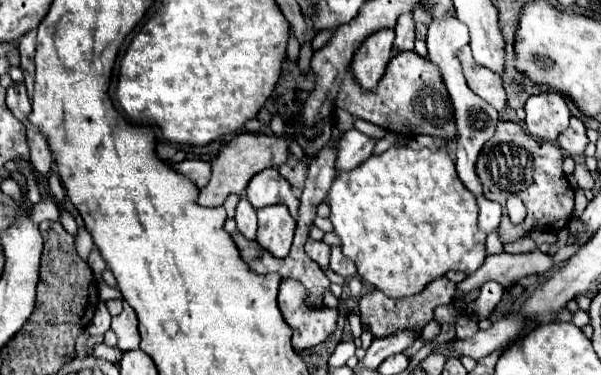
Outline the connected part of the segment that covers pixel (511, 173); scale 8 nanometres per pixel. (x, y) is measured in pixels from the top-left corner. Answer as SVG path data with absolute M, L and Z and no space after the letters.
M499 121L495 135L491 137L491 141L483 145L483 151L479 153L479 163L475 163L475 171L479 175L479 181L483 185L483 195L487 199L505 205L509 195L517 195L527 207L527 217L525 223L521 225L513 225L507 217L507 209L503 207L503 217L499 225L499 237L503 243L517 241L519 237L527 235L533 229L559 233L569 225L575 191L571 189L561 169L561 161L563 161L563 153L555 143L531 137L519 123Z

